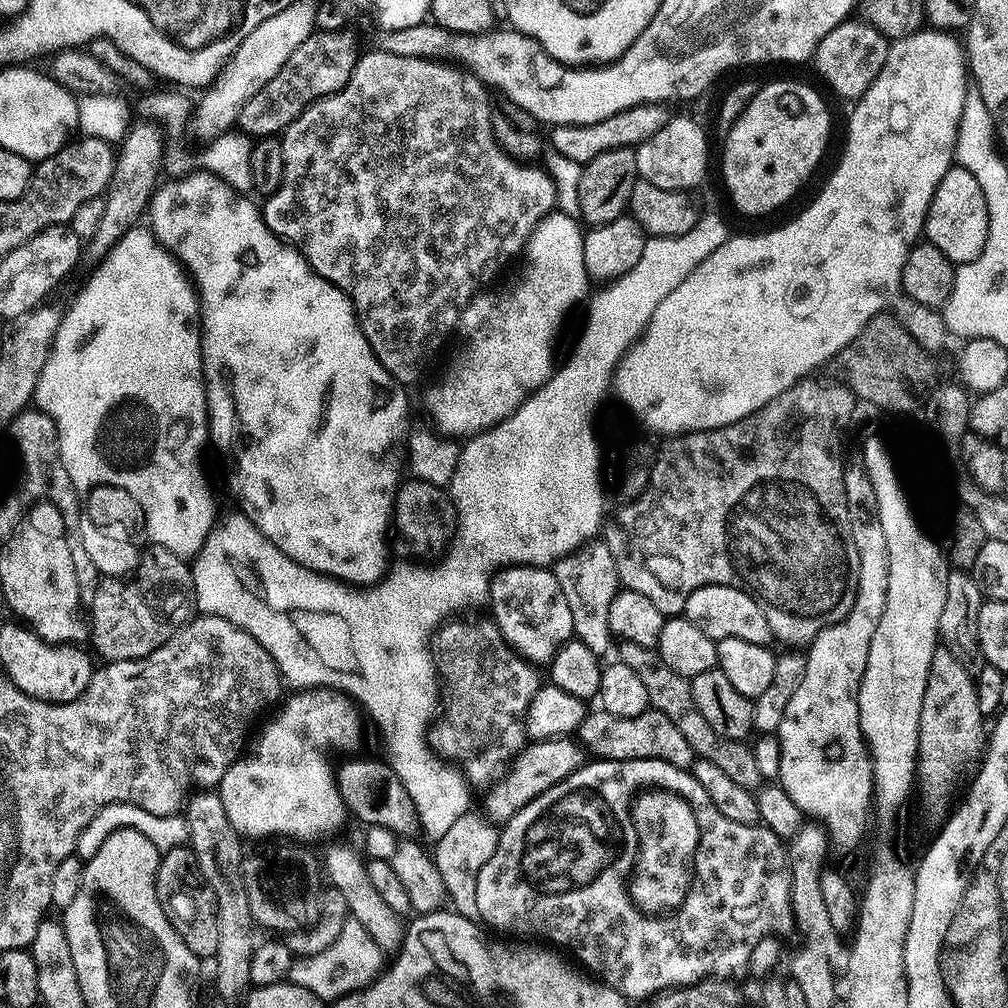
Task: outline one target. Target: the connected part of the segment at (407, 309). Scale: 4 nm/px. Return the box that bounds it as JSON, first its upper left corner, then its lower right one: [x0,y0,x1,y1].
[262,50,558,386]

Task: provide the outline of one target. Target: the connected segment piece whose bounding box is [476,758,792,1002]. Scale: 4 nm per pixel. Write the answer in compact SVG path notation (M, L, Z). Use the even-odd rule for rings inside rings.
M596 758L522 806L499 829L494 854L478 874L479 919L489 929L497 928L500 934L513 932L516 938L545 936L549 945L565 948L560 949L565 953L573 952L595 979L609 984L632 1002L647 1001L670 988L685 988L699 980L732 978L735 972L743 973L749 964L750 950L758 946L763 936L769 935L768 927L783 912L785 915L792 903L792 873L788 871L785 841L773 839L771 830L760 824L730 822L730 818L718 814L714 802L698 786L691 771L679 768L672 772L668 788L680 788L684 792L682 798L692 800L696 812L704 812L700 816L700 824L704 824L704 868L712 868L712 872L704 876L708 884L700 884L694 876L696 890L692 896L686 896L674 914L667 918L644 915L631 900L624 900L624 892L620 892L620 876L624 876L624 868L635 862L630 849L632 828L628 828L628 816L624 816L624 800L628 800L628 792L636 784L652 784L652 780L664 784L664 772L672 772L672 767L664 768L664 760Z

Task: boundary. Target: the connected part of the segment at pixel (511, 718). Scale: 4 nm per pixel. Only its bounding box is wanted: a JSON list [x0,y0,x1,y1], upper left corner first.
[430,618,542,786]

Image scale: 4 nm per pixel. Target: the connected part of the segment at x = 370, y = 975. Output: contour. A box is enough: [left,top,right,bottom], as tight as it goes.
[288,922,380,1001]

